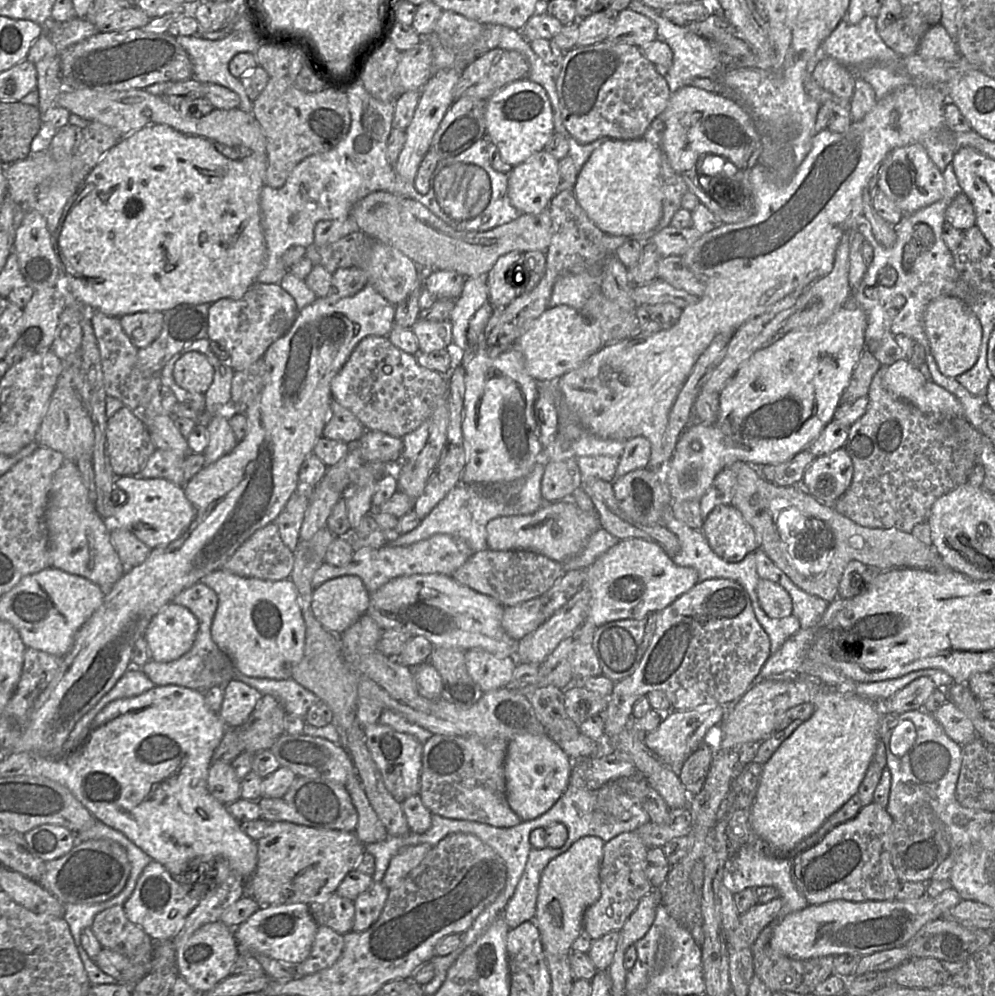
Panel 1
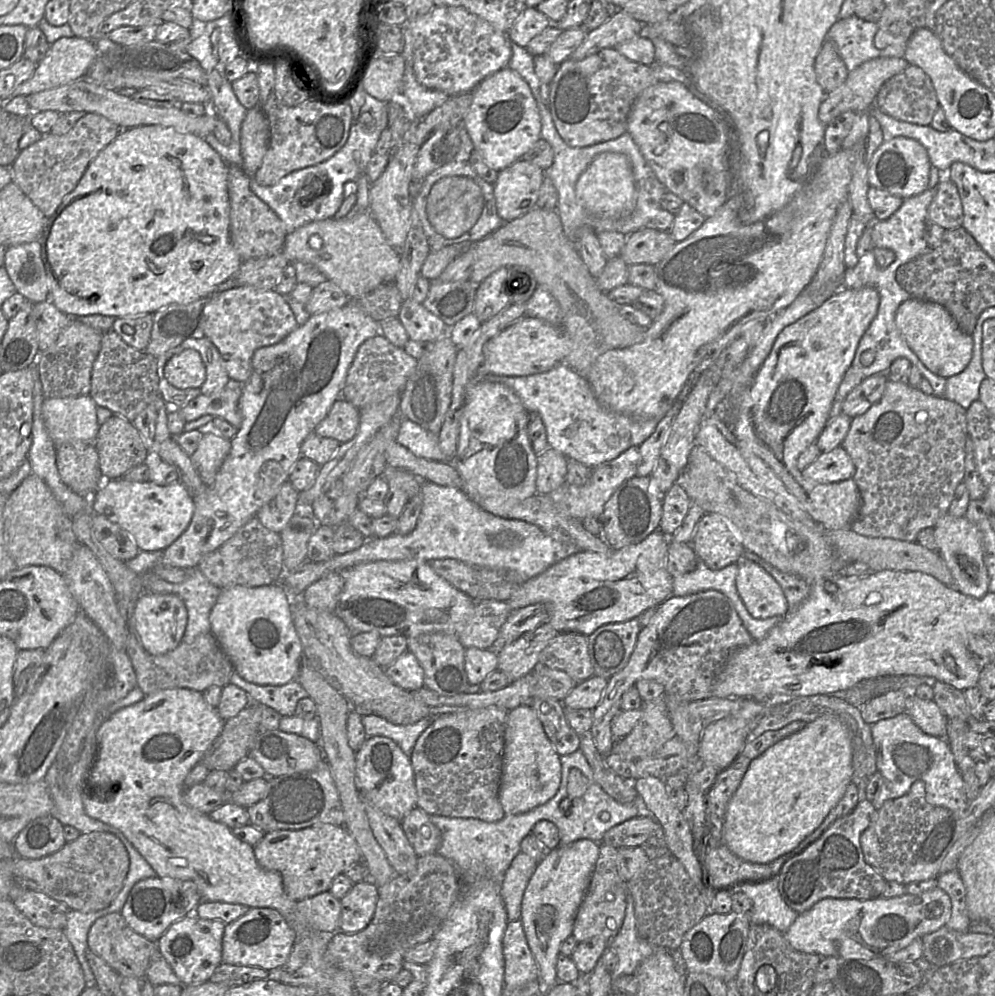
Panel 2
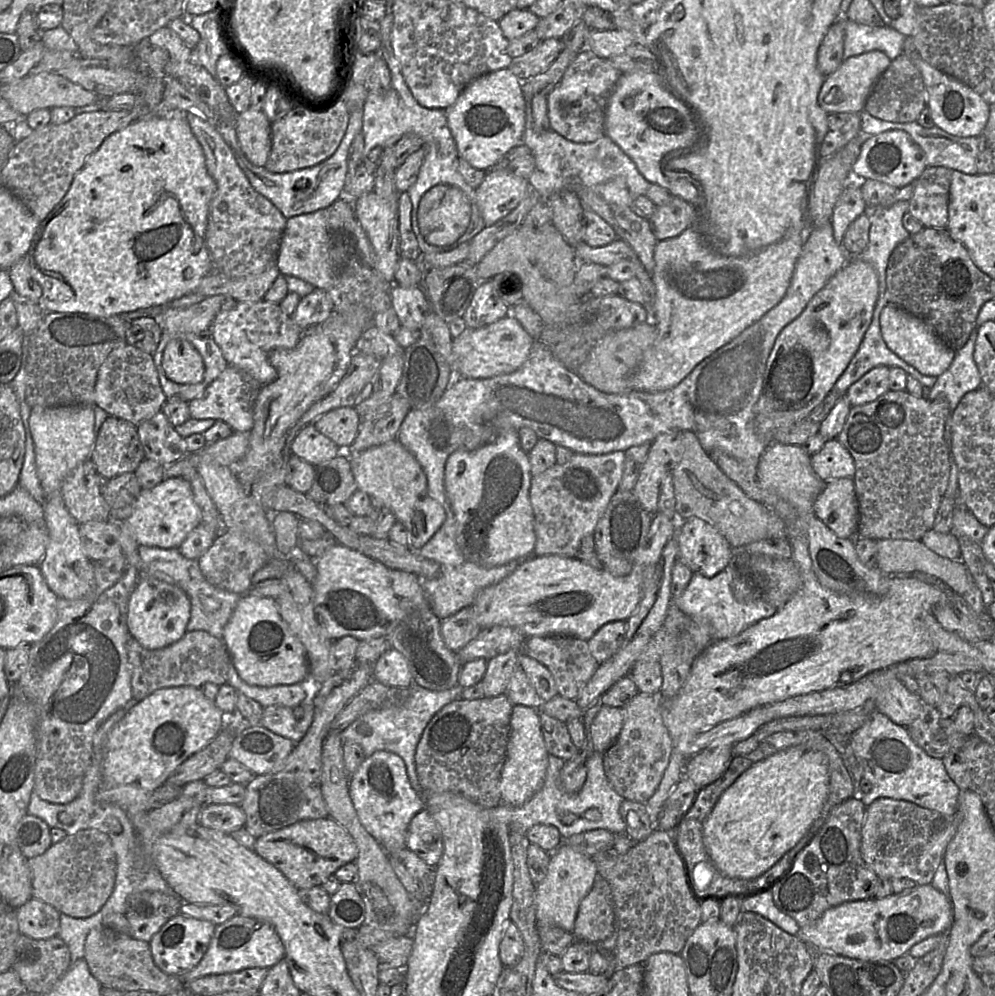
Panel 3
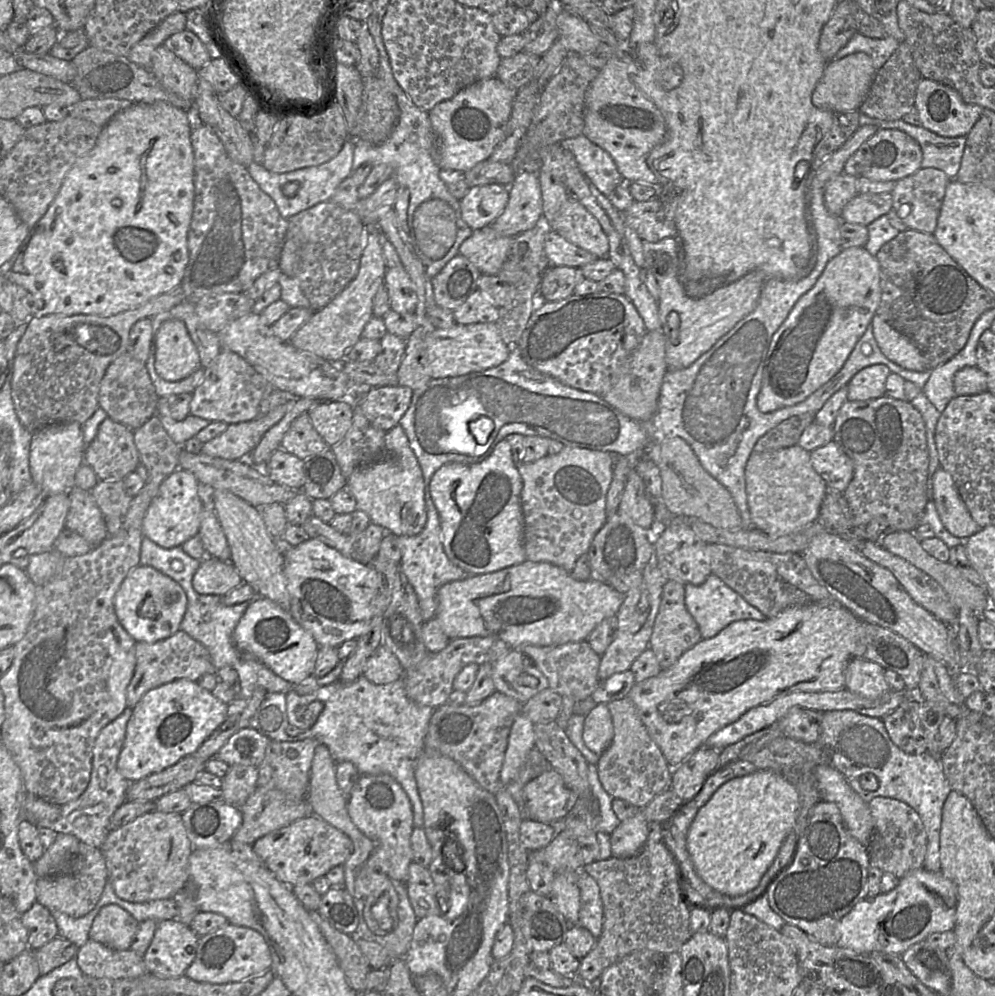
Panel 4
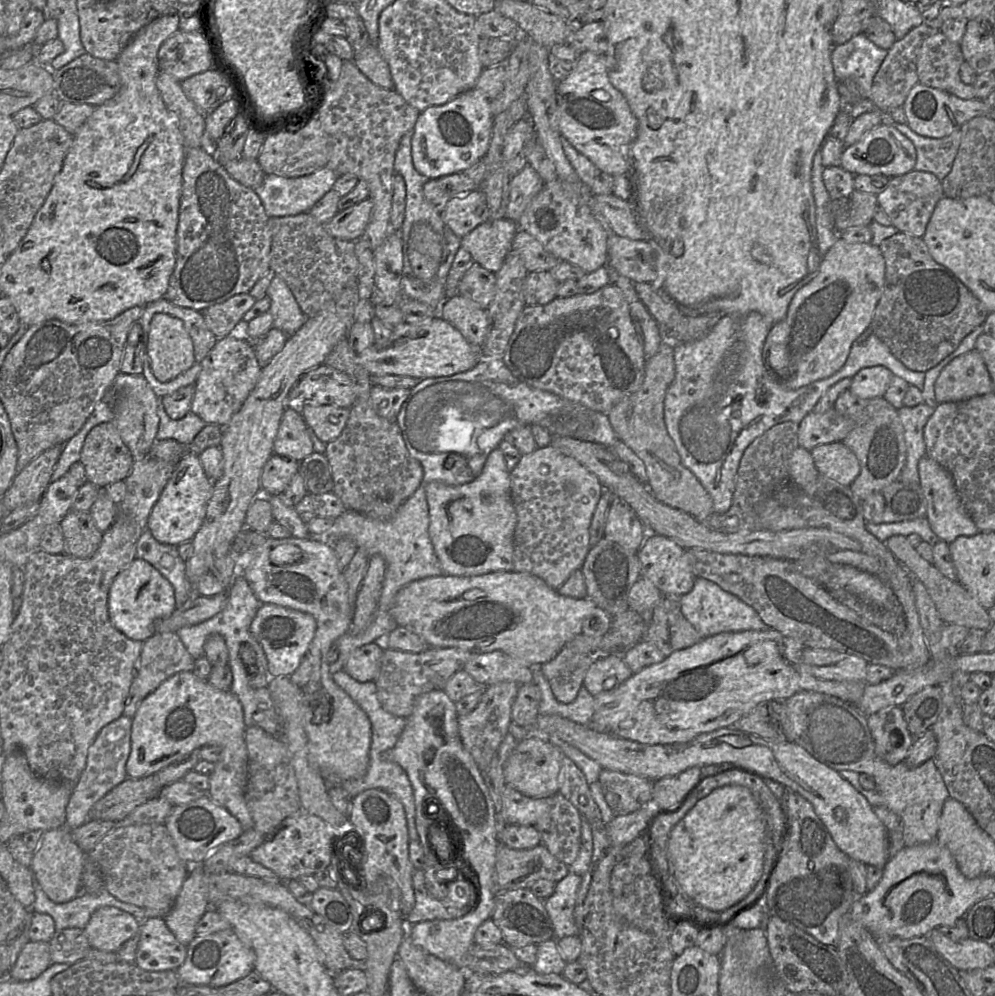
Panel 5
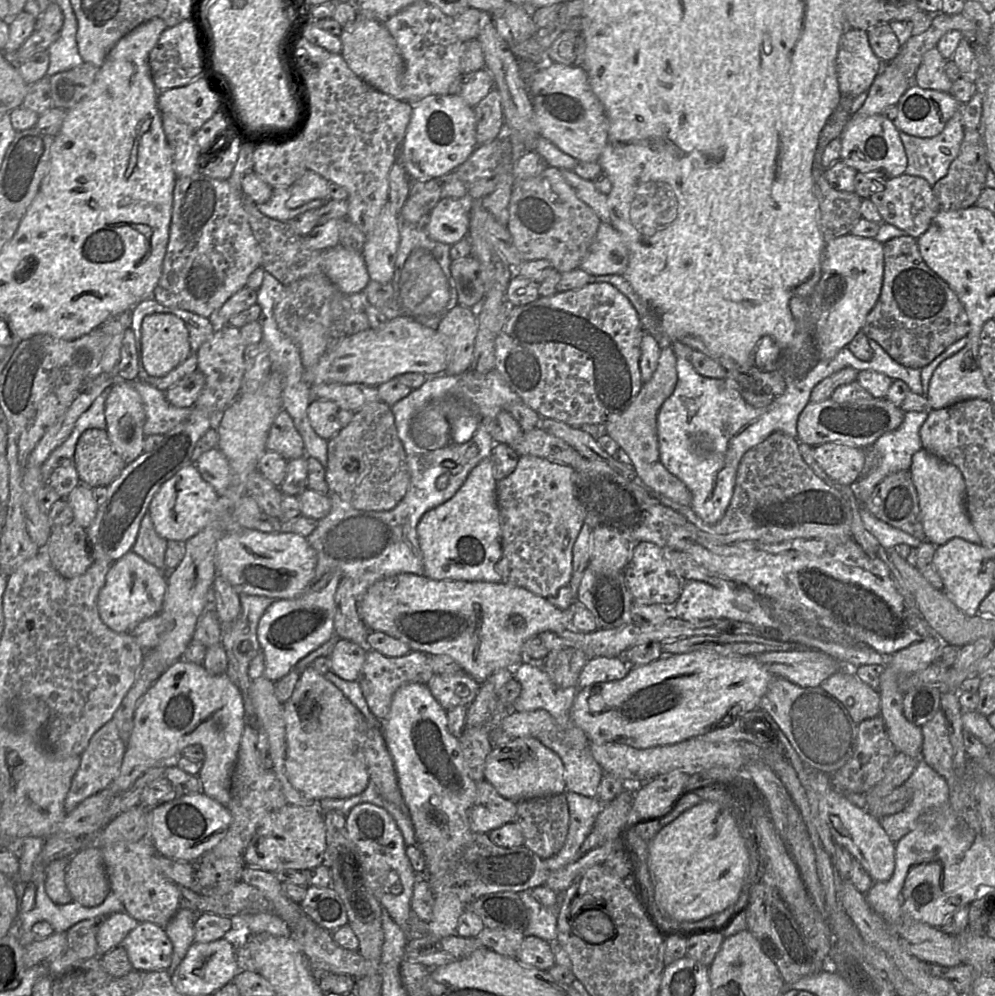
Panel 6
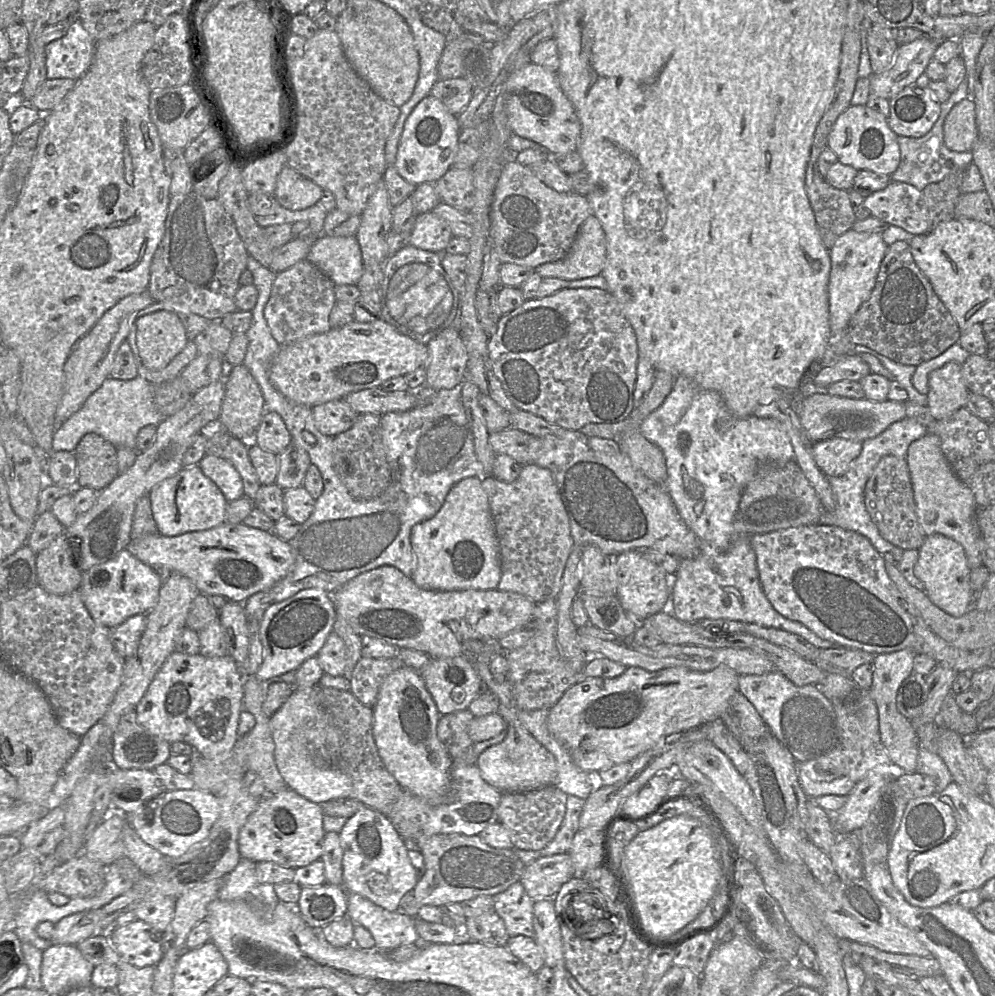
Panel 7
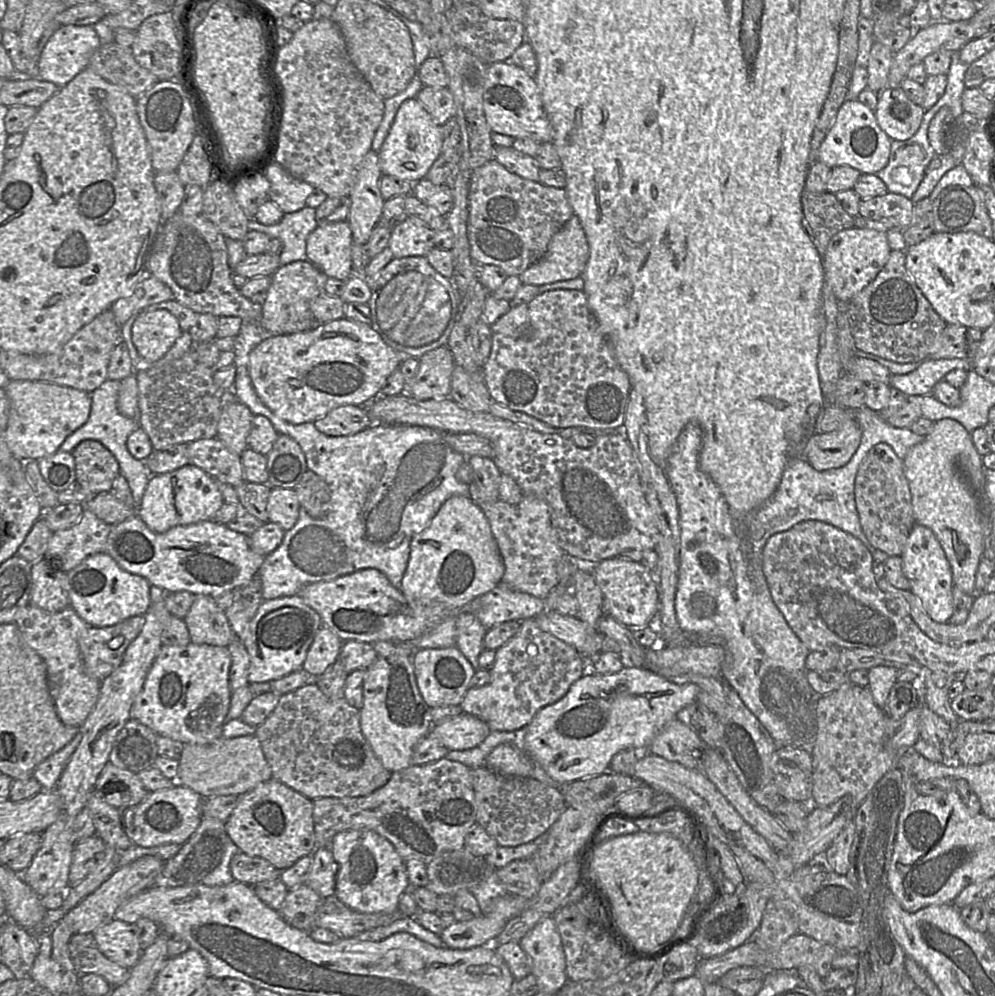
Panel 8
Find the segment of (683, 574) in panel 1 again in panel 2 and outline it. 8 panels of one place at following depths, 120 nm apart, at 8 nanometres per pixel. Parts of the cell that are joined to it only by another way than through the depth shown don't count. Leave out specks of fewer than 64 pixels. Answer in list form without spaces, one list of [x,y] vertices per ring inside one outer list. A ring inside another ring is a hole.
[[[657,529],[639,543],[607,553],[581,551],[523,582],[506,602],[512,610],[543,603],[549,608],[548,622],[556,631],[588,636],[602,625],[638,618],[672,595],[674,577],[667,570],[668,544],[668,536]]]

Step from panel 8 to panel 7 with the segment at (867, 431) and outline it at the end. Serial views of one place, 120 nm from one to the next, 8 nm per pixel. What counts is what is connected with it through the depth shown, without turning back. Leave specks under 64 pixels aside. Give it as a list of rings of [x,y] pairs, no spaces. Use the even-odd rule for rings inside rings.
[[[677,375],[671,392],[663,403],[643,420],[640,432],[663,452],[667,468],[664,487],[679,516],[694,532],[699,542],[699,554],[692,559],[681,559],[677,572],[671,578],[675,618],[685,623],[695,623],[703,619],[743,621],[799,635],[817,648],[839,647],[820,638],[800,622],[784,617],[772,606],[760,583],[750,535],[738,534],[734,528],[742,490],[757,468],[763,462],[796,461],[784,425],[776,419],[756,415],[737,417],[728,409],[718,392],[700,389],[688,377]],[[906,416],[904,419],[891,424],[879,435],[865,439],[862,442],[862,451],[860,455],[851,463],[849,469],[841,476],[827,477],[831,486],[835,506],[832,511],[827,511],[823,508],[823,512],[818,519],[818,524],[837,526],[845,530],[859,533],[865,536],[872,546],[882,555],[888,553],[888,551],[893,548],[898,548],[883,539],[877,526],[873,523],[865,507],[864,489],[875,466],[883,456],[895,455],[905,458],[906,460],[909,445],[913,441],[923,437],[927,432],[926,426]],[[775,670],[762,675],[740,675],[738,691],[752,703],[773,735],[798,763],[825,756],[836,747],[839,730],[835,705],[818,685],[797,686]]]

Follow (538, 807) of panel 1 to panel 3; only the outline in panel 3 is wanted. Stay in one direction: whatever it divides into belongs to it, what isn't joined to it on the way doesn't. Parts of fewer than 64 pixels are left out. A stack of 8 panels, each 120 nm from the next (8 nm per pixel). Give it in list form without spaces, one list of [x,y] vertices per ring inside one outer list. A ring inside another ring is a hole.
[[[514,705],[506,756],[500,775],[501,804],[509,807],[522,806],[542,789],[546,780],[548,755],[538,710],[523,705]]]

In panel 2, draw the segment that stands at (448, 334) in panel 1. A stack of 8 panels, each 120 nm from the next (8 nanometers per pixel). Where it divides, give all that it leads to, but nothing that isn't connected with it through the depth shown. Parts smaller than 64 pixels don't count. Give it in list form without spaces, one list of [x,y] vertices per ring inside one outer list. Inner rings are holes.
[[[412,299],[402,301],[397,318],[414,341],[430,343],[448,336],[448,327],[437,316],[430,313],[423,304]]]

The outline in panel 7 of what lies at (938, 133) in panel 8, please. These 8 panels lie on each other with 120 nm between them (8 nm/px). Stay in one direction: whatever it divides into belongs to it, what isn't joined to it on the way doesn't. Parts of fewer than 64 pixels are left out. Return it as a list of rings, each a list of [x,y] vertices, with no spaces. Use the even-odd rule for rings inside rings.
[[[964,99],[948,113],[943,125],[943,139],[952,151],[971,151],[977,137],[975,103]]]

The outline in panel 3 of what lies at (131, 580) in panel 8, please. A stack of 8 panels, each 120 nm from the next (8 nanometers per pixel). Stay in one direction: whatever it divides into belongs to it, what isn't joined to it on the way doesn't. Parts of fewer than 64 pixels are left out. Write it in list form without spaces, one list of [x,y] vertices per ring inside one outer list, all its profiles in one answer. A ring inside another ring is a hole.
[[[154,577],[140,578],[130,594],[126,625],[132,637],[146,649],[160,649],[178,641],[186,633],[190,600],[179,587]]]

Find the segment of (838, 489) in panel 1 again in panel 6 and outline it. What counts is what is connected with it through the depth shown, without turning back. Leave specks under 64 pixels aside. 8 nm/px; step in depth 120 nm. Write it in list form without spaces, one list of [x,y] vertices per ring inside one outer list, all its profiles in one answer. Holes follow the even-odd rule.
[[[826,442],[813,447],[813,458],[832,481],[850,486],[861,476],[865,449]]]

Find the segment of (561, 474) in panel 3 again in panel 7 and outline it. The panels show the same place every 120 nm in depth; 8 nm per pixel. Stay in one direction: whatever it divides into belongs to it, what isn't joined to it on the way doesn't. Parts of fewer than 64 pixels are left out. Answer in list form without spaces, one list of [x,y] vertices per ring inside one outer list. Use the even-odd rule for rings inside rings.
[[[525,464],[513,482],[502,482],[491,475],[484,475],[481,481],[499,541],[501,579],[497,589],[516,592],[535,603],[555,599],[575,544],[552,473],[535,464]]]

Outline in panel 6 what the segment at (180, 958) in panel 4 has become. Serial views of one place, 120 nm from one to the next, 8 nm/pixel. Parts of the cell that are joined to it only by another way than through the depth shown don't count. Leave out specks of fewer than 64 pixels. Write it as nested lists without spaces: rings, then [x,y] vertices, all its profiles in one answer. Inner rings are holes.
[[[140,922],[120,944],[137,971],[166,971],[171,965],[173,944],[165,928]]]

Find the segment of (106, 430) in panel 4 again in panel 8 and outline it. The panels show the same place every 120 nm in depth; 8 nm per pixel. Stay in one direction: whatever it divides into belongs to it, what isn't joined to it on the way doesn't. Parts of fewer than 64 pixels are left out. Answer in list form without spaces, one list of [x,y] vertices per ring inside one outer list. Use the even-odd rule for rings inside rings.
[[[96,440],[81,441],[71,453],[76,484],[92,496],[110,492],[114,479],[120,474],[113,454]]]

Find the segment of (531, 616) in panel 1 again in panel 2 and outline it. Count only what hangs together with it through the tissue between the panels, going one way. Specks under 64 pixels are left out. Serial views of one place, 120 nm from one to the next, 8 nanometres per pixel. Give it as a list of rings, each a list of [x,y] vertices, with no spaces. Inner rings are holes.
[[[476,601],[473,616],[457,635],[459,642],[465,648],[491,649],[511,611],[506,601]]]

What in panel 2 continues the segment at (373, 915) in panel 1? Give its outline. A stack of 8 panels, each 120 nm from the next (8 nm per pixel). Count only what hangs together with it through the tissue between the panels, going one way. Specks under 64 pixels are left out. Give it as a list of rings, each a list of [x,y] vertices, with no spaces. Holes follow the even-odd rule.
[[[371,881],[354,883],[340,899],[341,917],[339,931],[357,933],[371,922],[378,901],[379,889]]]

